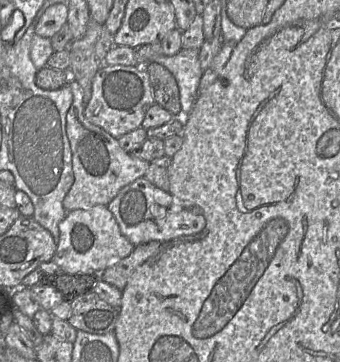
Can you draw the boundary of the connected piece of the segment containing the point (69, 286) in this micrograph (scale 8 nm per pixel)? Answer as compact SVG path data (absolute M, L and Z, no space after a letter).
M41 271L38 283L36 285L48 285L58 290L64 300L73 299L92 291L94 284L99 277L91 274L68 274L59 275L46 274Z

